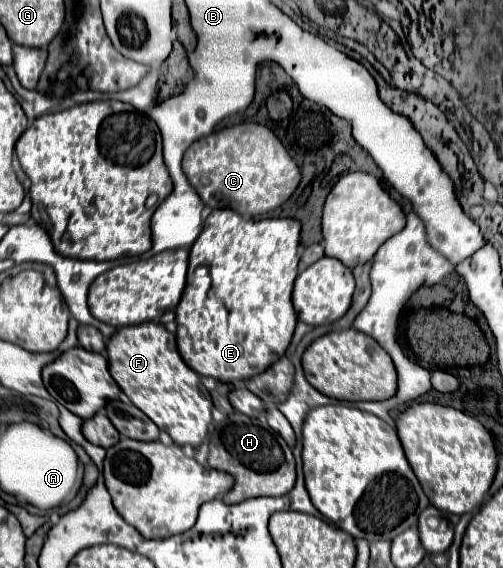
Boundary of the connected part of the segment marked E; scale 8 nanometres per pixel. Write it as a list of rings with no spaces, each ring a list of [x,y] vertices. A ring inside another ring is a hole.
[[[228,208],[210,212],[202,234],[190,248],[188,282],[176,308],[178,350],[192,370],[220,382],[236,382],[260,374],[284,356],[298,320],[290,298],[294,278],[298,276],[298,242],[300,222],[294,218],[244,220]]]

